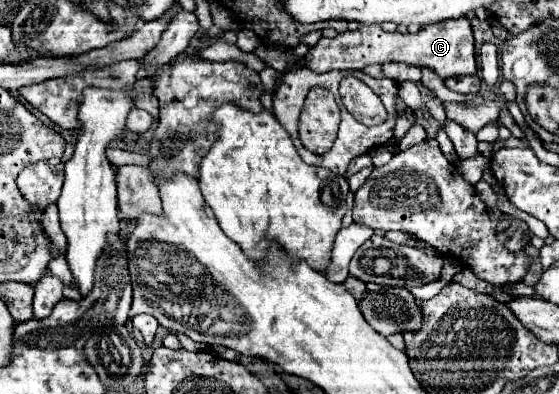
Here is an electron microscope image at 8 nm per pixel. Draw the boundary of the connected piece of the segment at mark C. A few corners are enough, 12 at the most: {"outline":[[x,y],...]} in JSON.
{"outline":[[467,18],[417,34],[361,26],[321,38],[315,72],[409,62],[441,80],[475,74]]}

